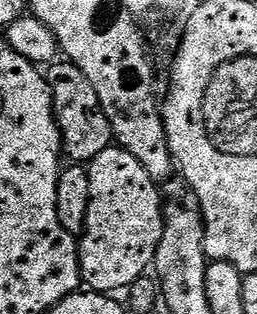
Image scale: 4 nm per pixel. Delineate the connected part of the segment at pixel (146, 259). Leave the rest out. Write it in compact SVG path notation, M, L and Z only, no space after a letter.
M113 147L102 151L90 163L93 170L100 169L101 177L90 176L90 211L86 215L84 232L78 241L80 254L80 280L91 292L105 295L116 295L119 289L127 290L135 284L140 277L145 276L153 268L158 251L158 243L162 243L162 231L164 230L164 211L162 197L157 182L130 155L130 151L119 147Z

